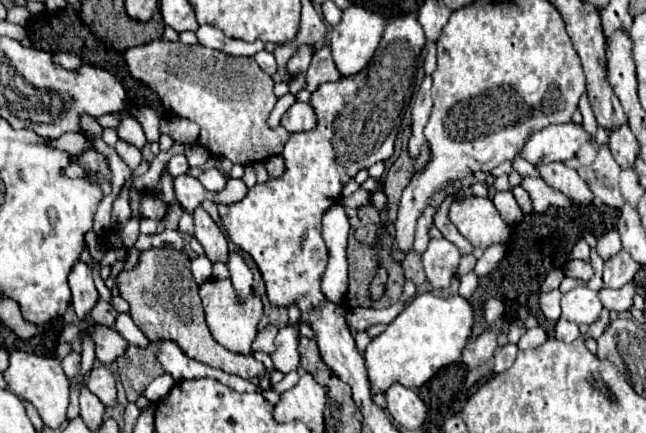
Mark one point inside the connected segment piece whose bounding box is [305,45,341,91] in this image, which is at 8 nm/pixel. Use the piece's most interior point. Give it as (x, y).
(322, 68)

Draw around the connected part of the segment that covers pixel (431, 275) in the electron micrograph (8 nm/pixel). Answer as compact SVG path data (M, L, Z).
M445 237L431 239L427 251L423 253L423 269L427 281L435 289L449 289L451 281L455 279L459 259L459 249L451 241L447 241Z

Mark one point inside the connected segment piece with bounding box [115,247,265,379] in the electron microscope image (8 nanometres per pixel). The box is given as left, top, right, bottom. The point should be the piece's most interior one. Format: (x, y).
(163, 296)

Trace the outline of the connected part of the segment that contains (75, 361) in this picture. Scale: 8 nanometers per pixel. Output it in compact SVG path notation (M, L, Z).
M71 351L63 361L63 369L65 369L65 375L71 379L79 373L79 353L77 351Z

